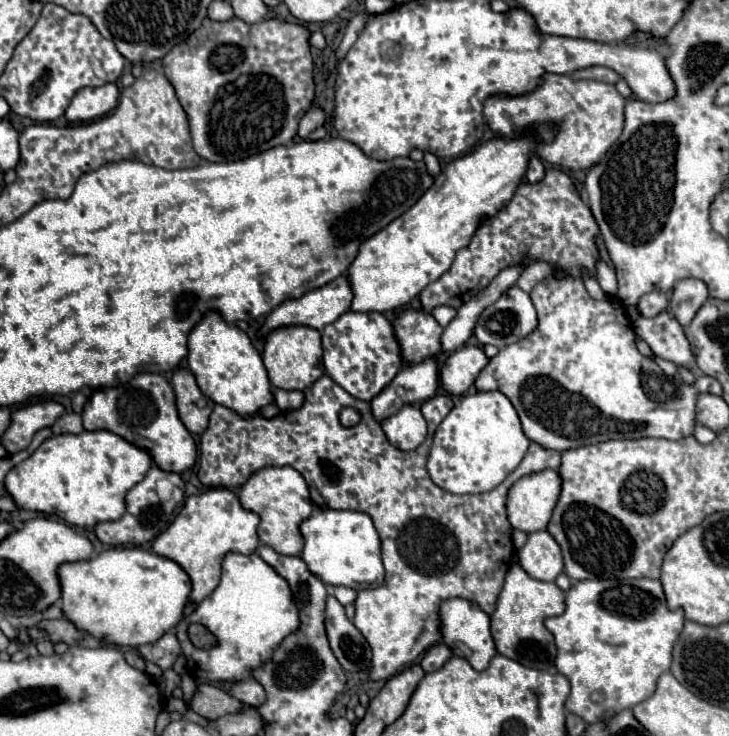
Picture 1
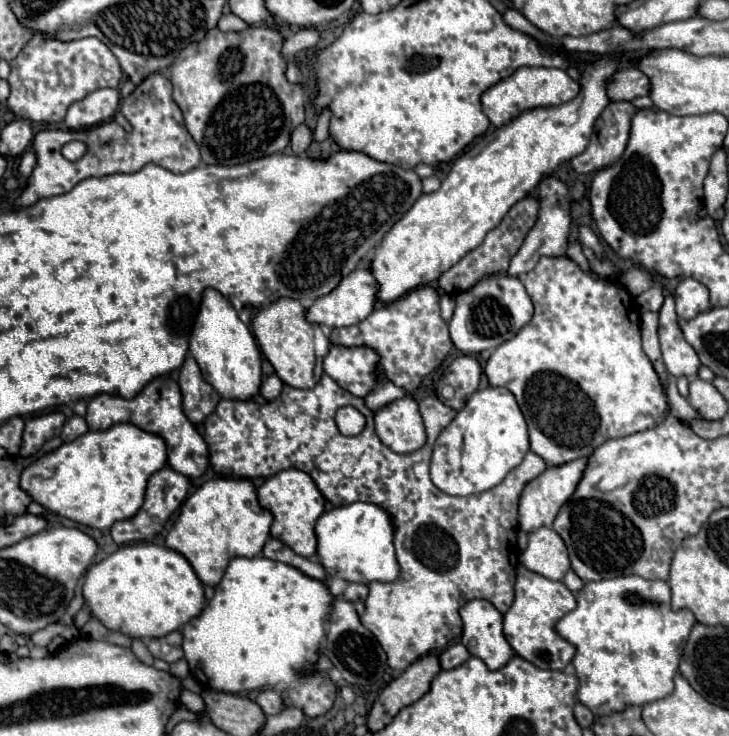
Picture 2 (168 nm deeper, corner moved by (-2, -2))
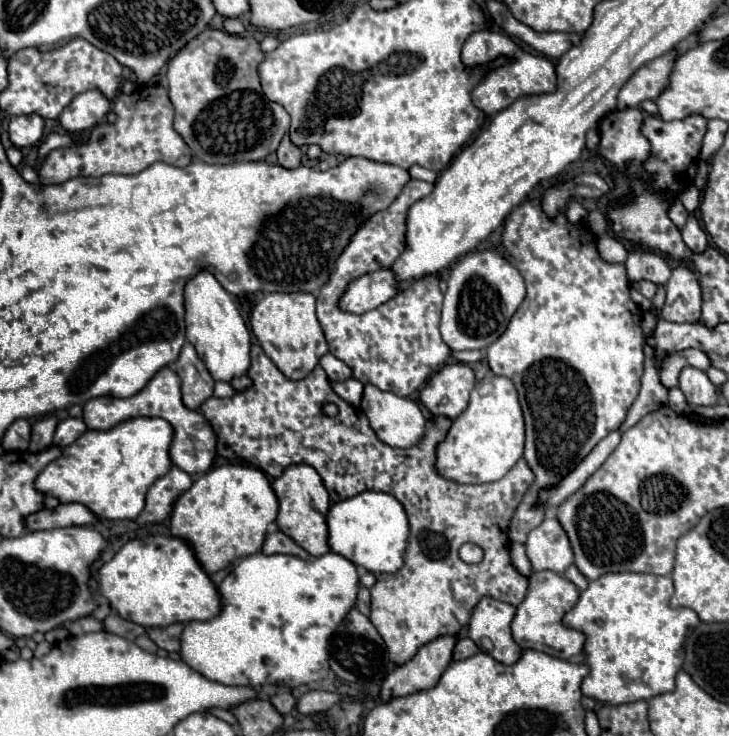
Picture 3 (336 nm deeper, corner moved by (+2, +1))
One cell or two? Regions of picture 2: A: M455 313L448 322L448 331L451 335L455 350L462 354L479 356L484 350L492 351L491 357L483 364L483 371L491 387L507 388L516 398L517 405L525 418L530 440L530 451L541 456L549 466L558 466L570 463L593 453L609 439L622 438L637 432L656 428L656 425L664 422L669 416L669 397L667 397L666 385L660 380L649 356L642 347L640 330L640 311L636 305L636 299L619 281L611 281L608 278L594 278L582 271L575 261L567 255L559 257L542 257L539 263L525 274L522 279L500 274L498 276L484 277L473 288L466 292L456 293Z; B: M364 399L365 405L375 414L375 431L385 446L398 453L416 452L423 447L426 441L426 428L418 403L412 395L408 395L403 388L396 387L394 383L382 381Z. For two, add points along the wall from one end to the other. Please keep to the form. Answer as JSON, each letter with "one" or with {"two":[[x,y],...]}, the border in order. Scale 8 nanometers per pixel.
{"A":{"two":[[522,279],[521,283],[533,307],[530,320],[514,335],[503,341],[492,351]]},"B":{"two":[[407,395],[391,401],[374,412]]}}

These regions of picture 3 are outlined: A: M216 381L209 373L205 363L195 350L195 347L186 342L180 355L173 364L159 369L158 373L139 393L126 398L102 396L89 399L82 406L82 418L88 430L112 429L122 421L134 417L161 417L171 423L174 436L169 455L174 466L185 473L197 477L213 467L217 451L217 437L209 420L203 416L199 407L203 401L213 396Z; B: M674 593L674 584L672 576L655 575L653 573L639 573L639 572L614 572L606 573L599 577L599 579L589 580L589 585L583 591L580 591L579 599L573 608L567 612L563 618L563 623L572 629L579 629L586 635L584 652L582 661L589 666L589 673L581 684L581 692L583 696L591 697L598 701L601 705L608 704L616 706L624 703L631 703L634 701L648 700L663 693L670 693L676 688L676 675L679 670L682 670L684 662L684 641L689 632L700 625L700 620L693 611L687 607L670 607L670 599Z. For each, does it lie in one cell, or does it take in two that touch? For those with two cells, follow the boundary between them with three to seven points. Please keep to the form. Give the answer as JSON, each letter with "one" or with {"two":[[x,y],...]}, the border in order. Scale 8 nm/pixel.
{"A":{"two":[[170,365],[180,381],[182,401],[189,408],[198,410]]},"B":"one"}

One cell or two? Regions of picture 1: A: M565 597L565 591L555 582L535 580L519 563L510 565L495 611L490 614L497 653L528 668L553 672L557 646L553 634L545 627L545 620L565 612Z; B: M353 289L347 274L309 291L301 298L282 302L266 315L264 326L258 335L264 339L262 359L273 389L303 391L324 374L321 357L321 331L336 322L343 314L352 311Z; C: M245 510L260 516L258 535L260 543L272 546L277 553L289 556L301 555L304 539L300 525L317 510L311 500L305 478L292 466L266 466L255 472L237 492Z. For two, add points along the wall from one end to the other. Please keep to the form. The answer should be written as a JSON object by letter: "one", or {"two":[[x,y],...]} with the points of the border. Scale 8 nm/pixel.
{"A":"one","B":{"two":[[320,332],[308,325],[291,324],[275,327],[263,338]]},"C":"one"}

